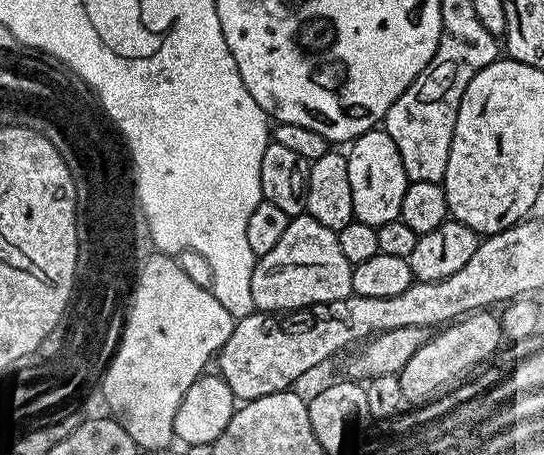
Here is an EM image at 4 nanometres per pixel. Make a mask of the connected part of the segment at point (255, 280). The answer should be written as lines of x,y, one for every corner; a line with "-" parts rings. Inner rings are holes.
295,214
290,219
284,237
272,248
272,252
261,255
255,261
252,272
252,300
262,312
289,312
315,306
321,302
344,300
352,293
352,267
350,261
340,252
340,240
332,228
324,228
320,220
311,214

